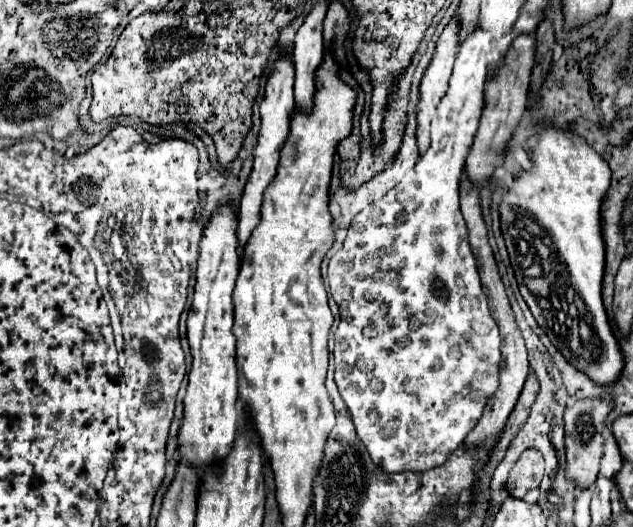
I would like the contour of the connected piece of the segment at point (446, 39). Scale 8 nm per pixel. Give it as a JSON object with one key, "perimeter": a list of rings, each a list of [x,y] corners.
{"perimeter":[[[456,17],[446,25],[438,39],[438,47],[434,53],[432,65],[426,69],[420,85],[420,99],[418,99],[418,145],[420,155],[426,151],[430,139],[430,121],[436,115],[436,105],[444,97],[448,89],[448,79],[452,73],[452,65],[458,53],[458,23]]]}

